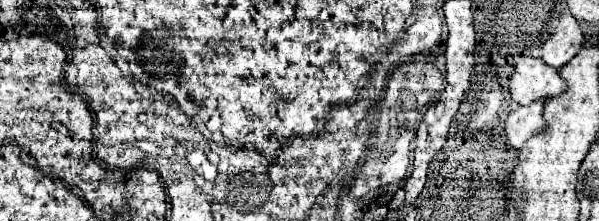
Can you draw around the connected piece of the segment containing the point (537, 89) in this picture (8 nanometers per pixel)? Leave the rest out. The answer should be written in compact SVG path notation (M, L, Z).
M523 56L517 60L515 72L509 82L511 98L517 104L527 104L539 98L557 96L565 88L567 82L559 76L557 68L531 56Z

